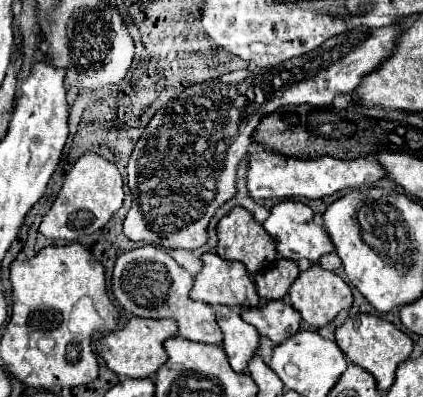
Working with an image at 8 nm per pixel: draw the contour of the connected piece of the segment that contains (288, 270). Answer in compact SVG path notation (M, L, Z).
M278 258L270 266L266 266L262 272L254 276L254 284L258 290L258 296L262 300L280 300L286 296L292 282L298 278L300 270L294 260Z

